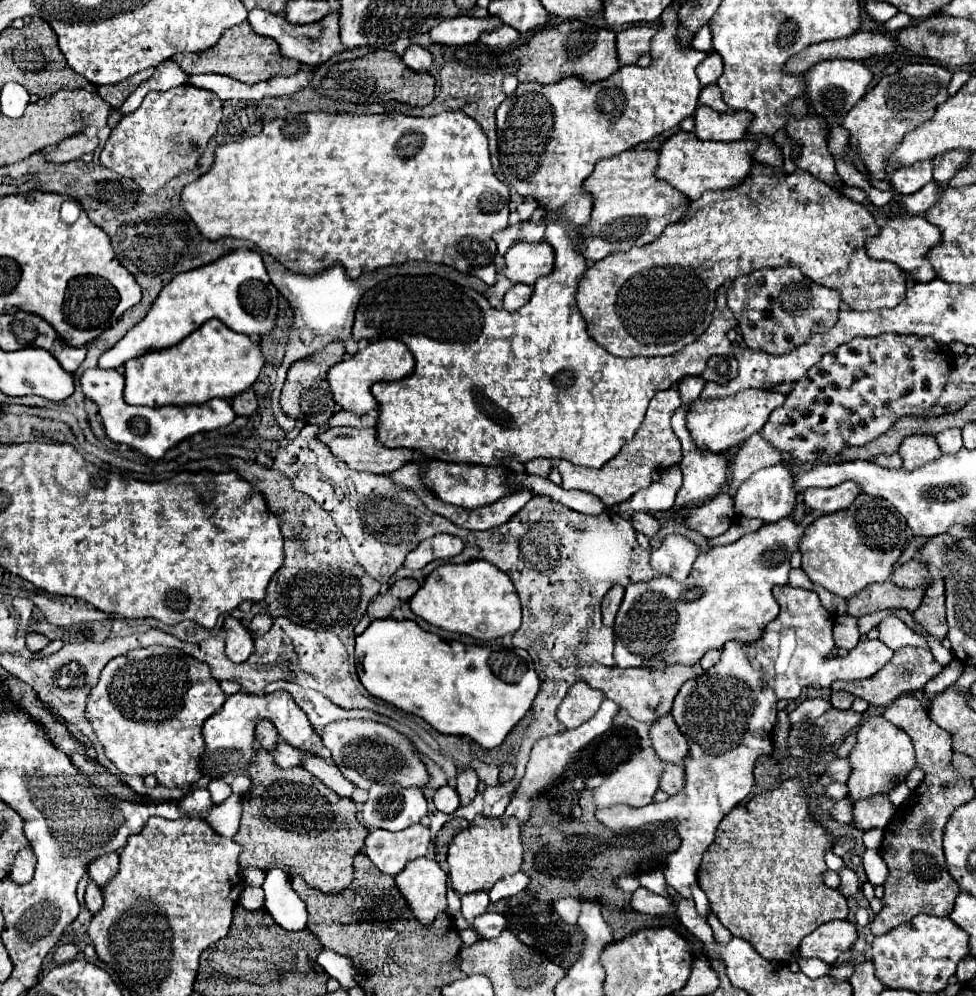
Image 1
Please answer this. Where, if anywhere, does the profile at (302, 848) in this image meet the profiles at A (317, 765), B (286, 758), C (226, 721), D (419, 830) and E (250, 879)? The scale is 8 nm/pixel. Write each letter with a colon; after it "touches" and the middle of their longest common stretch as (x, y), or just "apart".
A: touches (323, 783)
B: touches (279, 765)
C: touches (250, 762)
D: touches (364, 840)
E: touches (252, 867)

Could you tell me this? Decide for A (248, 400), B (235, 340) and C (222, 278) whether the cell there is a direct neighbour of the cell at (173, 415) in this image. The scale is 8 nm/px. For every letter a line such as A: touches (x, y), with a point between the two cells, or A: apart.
A: touches (233, 407)
B: touches (165, 405)
C: touches (105, 368)

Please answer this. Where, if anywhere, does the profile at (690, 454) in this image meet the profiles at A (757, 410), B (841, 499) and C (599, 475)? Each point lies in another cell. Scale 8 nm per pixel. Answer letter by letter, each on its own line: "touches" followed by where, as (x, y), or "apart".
A: touches (693, 439)
B: apart
C: touches (676, 434)

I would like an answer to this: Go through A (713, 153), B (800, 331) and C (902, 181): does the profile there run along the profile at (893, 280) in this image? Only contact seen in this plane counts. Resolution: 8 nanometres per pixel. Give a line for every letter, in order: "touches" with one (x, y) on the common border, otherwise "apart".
A: touches (726, 188)
B: touches (799, 270)
C: apart

